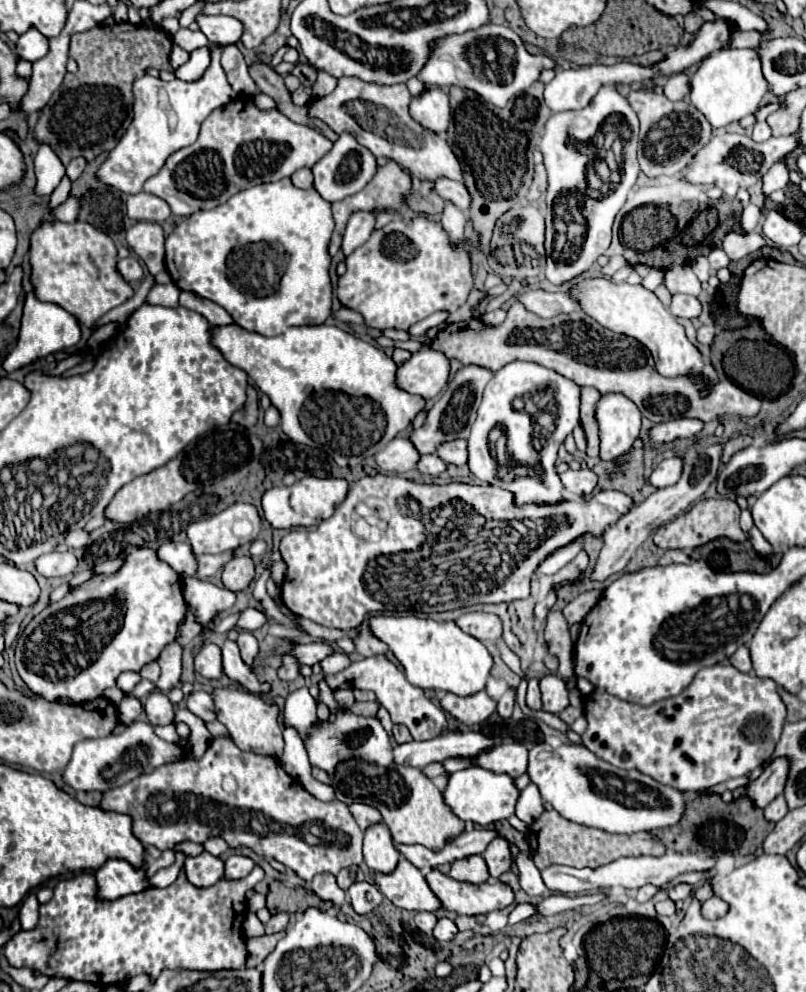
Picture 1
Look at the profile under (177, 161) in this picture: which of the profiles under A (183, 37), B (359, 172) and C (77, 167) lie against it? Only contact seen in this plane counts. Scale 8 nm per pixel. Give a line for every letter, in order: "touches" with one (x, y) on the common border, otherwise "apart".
A: apart
B: touches (322, 155)
C: apart

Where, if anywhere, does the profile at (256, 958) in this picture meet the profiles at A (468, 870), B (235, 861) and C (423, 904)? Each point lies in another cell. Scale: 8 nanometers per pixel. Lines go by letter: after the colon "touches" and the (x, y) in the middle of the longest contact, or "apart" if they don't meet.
A: apart
B: apart
C: apart

